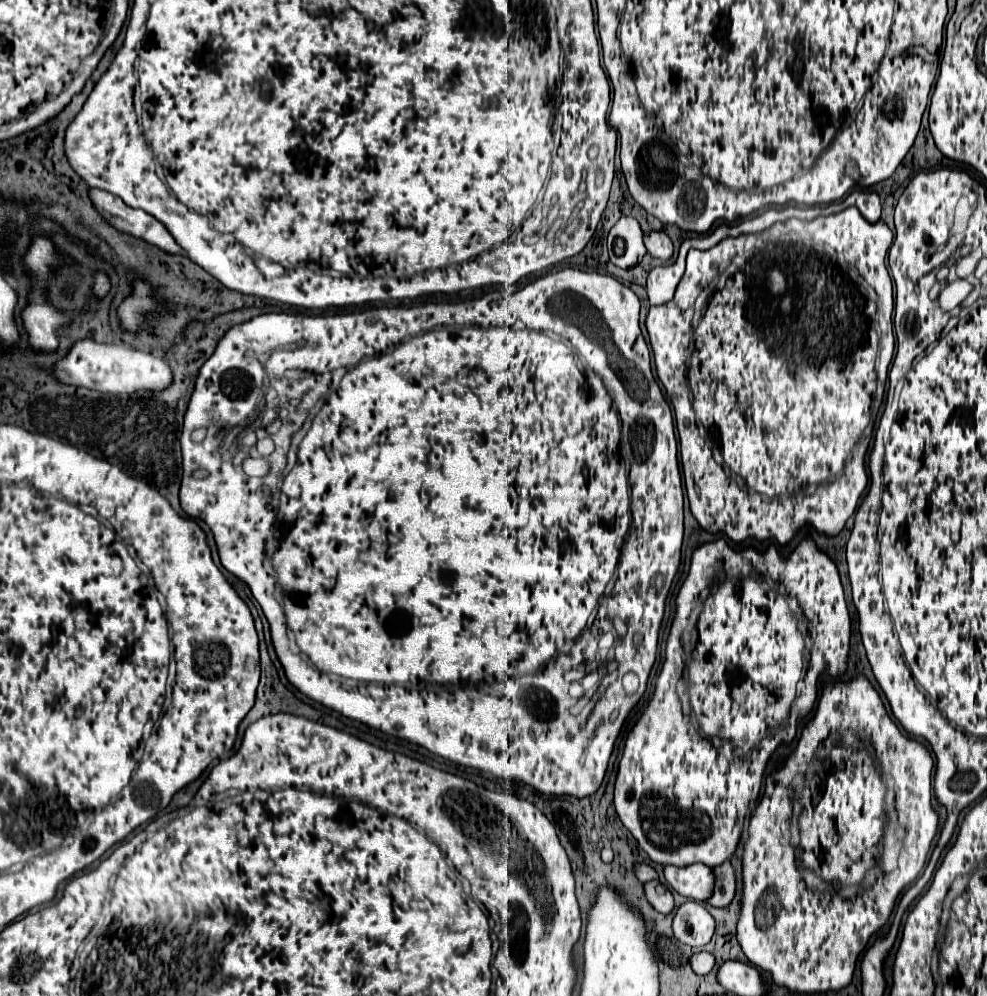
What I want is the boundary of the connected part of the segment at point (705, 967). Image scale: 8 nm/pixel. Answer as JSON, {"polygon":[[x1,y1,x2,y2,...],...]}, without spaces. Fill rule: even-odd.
{"polygon":[[699,952,691,958,691,966,697,974,709,974,715,968,715,956,709,952]]}

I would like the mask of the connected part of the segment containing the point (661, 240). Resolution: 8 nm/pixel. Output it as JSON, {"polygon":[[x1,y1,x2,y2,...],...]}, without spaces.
{"polygon":[[665,232,645,234,645,242,647,242,647,252,653,258,659,258,659,260,665,262,673,256,673,242,669,240,669,236]]}

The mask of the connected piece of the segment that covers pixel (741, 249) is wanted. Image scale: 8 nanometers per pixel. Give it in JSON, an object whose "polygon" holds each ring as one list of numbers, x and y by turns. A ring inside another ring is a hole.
{"polygon":[[847,208,847,210,843,210,839,214,831,214,831,216,819,216,811,222,787,220,785,224,775,224,753,236,747,234,747,236,739,236,739,238,725,238,715,248,705,250,705,252,691,250,687,254,687,270,685,270,683,280,677,286,675,298,663,306,651,306,649,316,647,316,647,332,649,332,651,346,653,346,659,380,665,386,665,392,673,404,673,412,675,412,675,420,677,420,681,466,683,466,691,512,703,530,707,530,711,534,723,532,733,542,743,542,747,538,755,538,759,542,773,540,783,546,795,536,797,530,805,528,805,524,815,528,817,532,835,536,843,530,847,518,857,510,859,500,869,484,868,472,865,470,867,446,861,446,863,430,867,428,871,418,879,415,883,406,885,382,888,379,896,347,893,322,891,322,891,314,894,314,895,308,893,285,886,266,888,250,891,248,893,240,894,231,889,230,885,222,879,220,879,222,871,224,855,208],[721,262,731,264,727,270,729,274,725,272,725,284,721,284,723,290,719,290,719,292,727,290,727,294,713,296,715,300,711,300,711,308,703,314,701,324,697,328,693,328,693,324,691,324,691,318,695,312,693,304,695,304,697,296,711,284,711,280,719,278],[773,266,777,266,787,276,789,298,787,298,787,292,779,294,779,296,773,296,769,292,767,272],[699,426,703,426,705,430,711,430,711,438,707,438,707,434,701,436]]}

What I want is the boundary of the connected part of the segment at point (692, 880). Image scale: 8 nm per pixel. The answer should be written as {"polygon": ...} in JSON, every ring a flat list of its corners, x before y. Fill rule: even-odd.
{"polygon":[[691,864,687,868,665,866,665,878,675,892,679,892,685,898,693,898,697,902,709,900,715,888,713,868,705,864]]}

